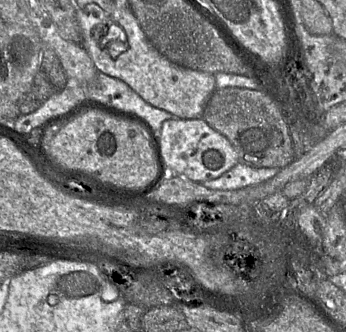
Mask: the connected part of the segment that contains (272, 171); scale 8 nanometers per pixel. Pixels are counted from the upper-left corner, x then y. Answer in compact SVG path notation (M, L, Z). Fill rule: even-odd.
M238 162L218 178L201 182L212 190L234 190L256 185L274 177L280 168L254 168Z

